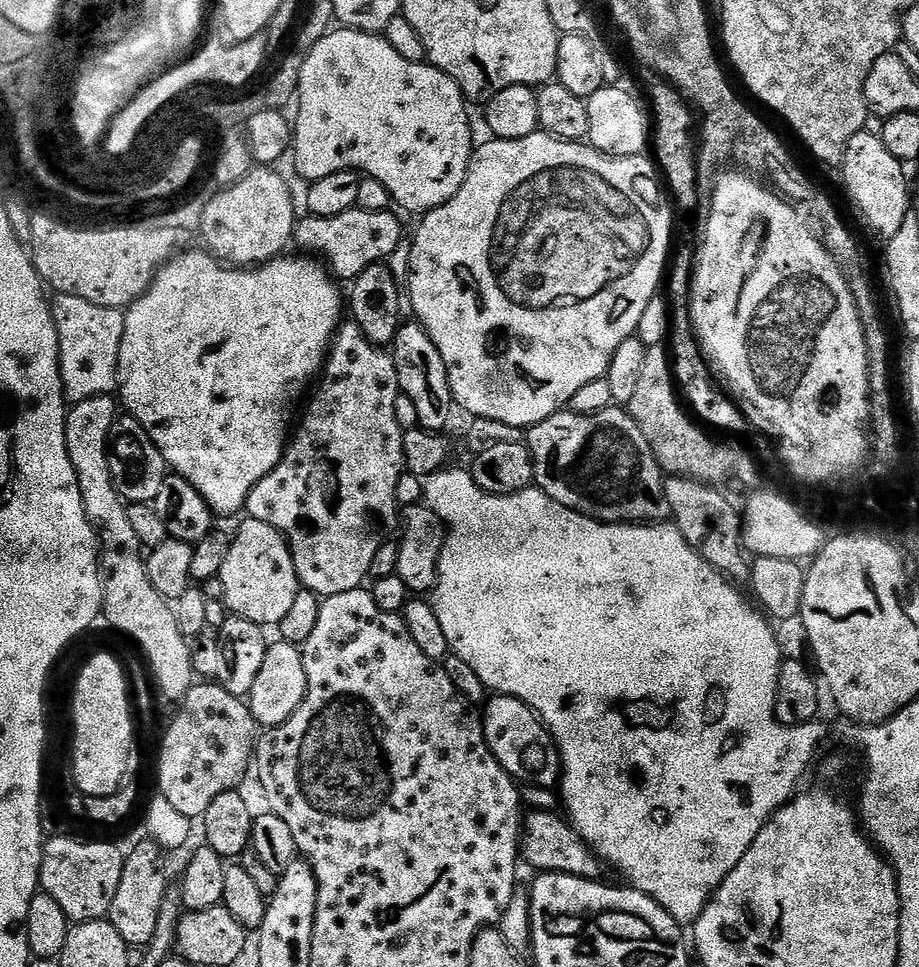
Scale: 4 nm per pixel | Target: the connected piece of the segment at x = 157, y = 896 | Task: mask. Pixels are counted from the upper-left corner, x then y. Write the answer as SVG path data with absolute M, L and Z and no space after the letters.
M144 838L141 844L136 844L124 857L124 869L122 870L122 882L118 882L118 894L114 894L114 902L110 906L106 919L122 934L129 949L140 950L147 946L154 938L154 930L158 926L158 910L162 910L162 898L168 893L170 881L168 881L168 868L164 865L165 849L161 848L155 840Z

